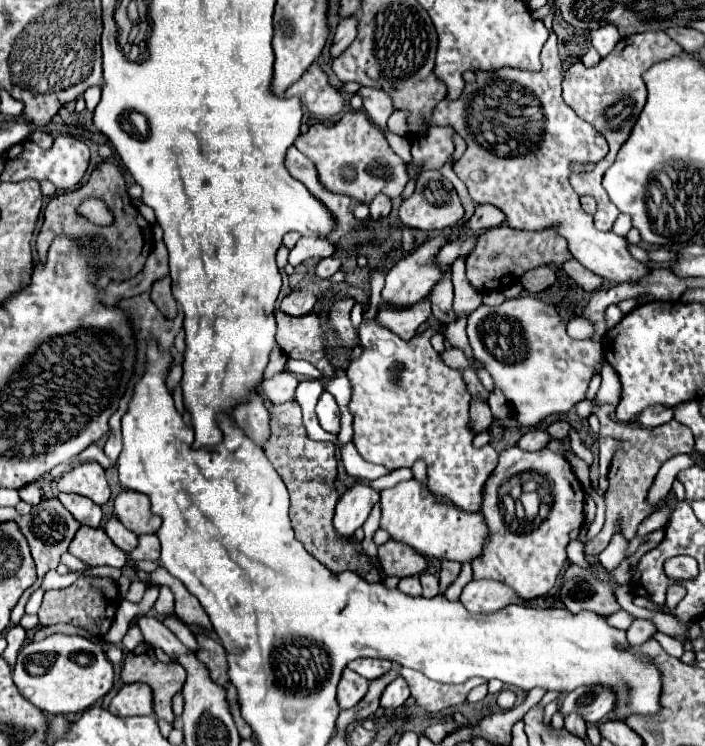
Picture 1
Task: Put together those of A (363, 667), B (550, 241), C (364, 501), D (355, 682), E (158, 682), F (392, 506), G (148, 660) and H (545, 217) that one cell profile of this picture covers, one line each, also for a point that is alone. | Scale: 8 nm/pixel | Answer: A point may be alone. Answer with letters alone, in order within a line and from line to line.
A
B
C
D
E G
F
H

